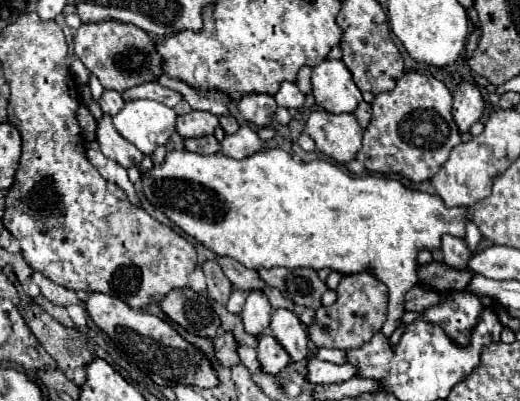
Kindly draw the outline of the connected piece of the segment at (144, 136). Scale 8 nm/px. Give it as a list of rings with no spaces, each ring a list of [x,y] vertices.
[[[137,99],[127,101],[113,117],[121,137],[133,143],[143,155],[151,155],[159,145],[167,145],[175,131],[175,111],[163,103]]]

